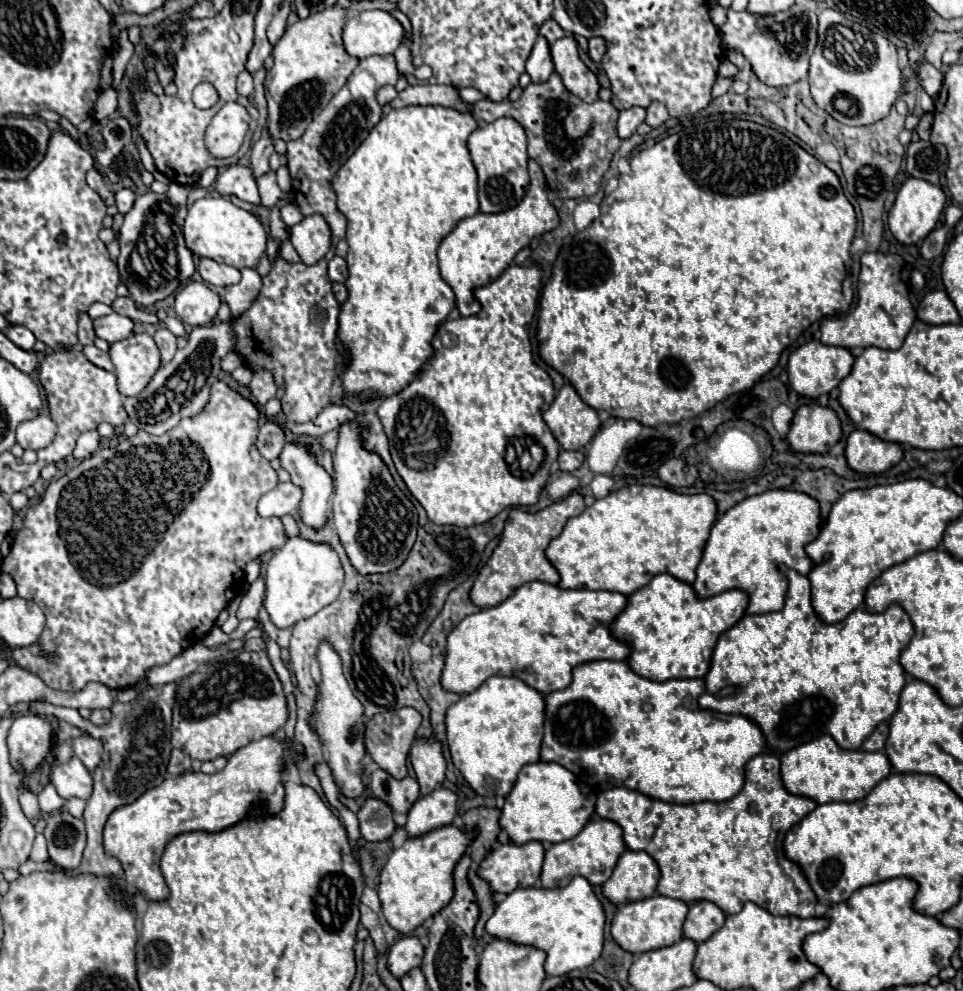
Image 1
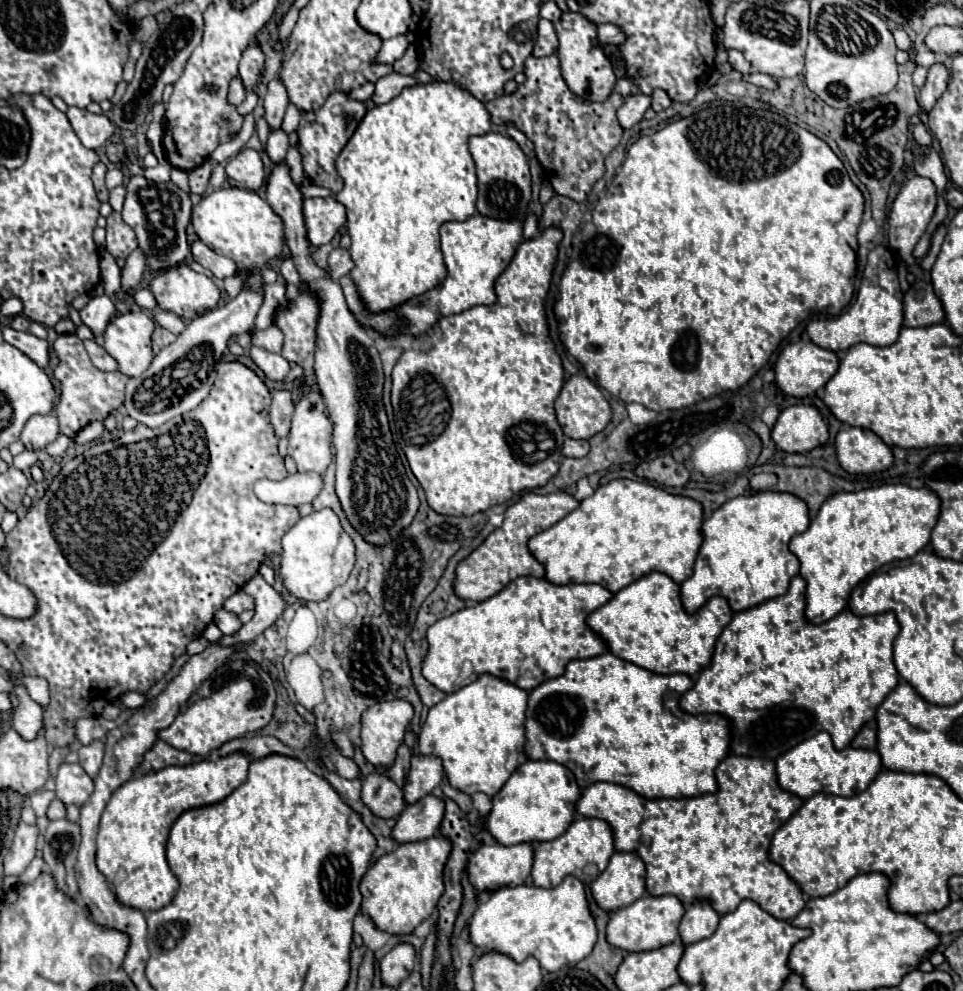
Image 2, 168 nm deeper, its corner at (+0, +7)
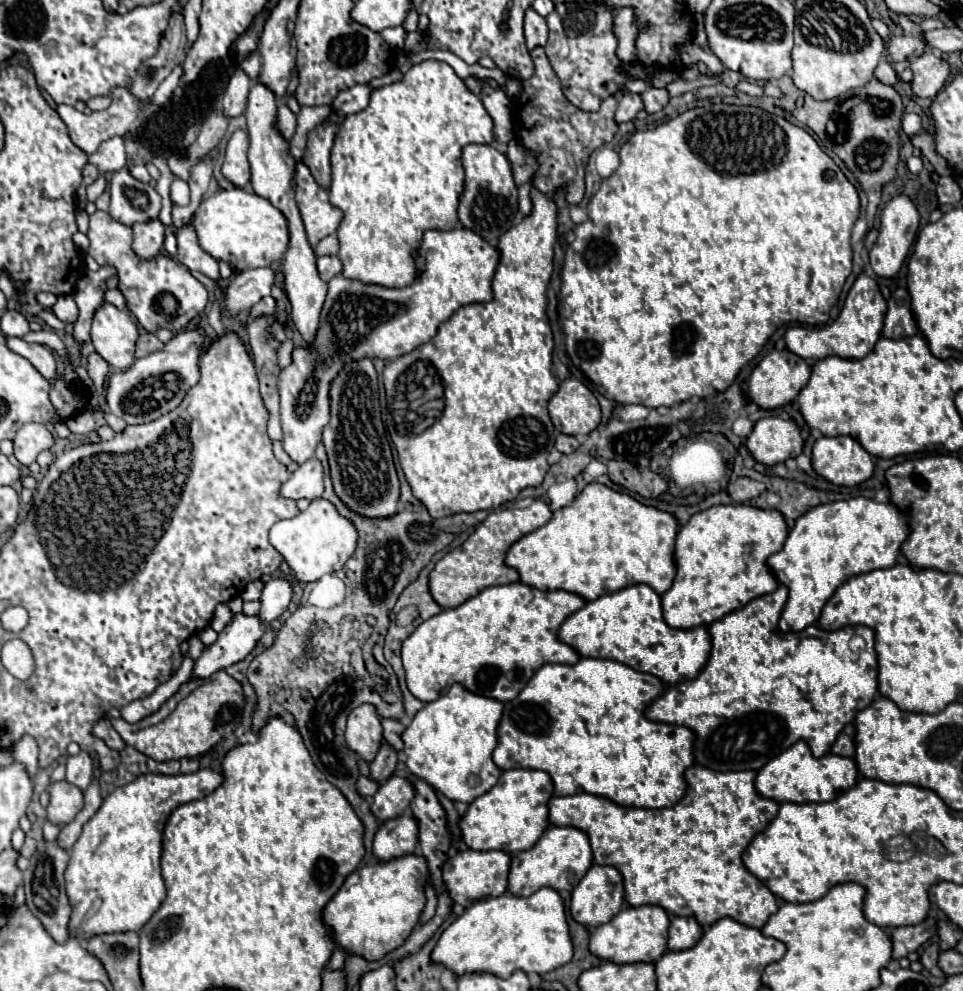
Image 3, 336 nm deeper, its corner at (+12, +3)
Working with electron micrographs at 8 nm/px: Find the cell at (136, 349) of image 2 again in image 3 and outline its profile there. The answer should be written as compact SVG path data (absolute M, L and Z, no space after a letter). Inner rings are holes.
M104 303L94 315L90 335L96 353L114 371L128 371L132 367L138 325L130 311L120 311L112 303Z

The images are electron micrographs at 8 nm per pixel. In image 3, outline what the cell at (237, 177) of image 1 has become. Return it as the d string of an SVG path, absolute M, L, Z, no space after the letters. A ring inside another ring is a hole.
M236 131L226 147L226 159L222 165L222 173L236 187L246 187L250 181L250 165L248 165L248 133Z

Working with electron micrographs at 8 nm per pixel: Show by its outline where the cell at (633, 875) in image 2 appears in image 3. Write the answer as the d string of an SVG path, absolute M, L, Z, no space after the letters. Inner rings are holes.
M592 865L572 891L572 917L590 927L598 927L624 905L624 879L612 865Z

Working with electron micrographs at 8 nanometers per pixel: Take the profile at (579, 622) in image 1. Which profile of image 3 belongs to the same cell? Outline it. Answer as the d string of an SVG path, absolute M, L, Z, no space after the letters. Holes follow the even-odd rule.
M508 583L498 587L488 587L466 603L444 609L438 615L424 621L404 643L402 643L402 663L406 671L406 683L414 697L420 701L436 701L454 683L464 685L468 691L492 697L498 701L512 701L526 681L546 663L576 663L580 659L578 651L558 639L560 625L574 611L582 609L586 601L568 591L540 591L524 583Z

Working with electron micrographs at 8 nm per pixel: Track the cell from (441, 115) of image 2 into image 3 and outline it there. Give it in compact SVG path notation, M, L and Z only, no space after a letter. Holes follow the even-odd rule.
M424 61L418 65L412 65L406 73L404 79L392 85L384 85L380 89L372 91L370 97L370 105L354 115L348 115L344 119L344 123L340 125L336 139L334 139L334 147L332 147L332 185L330 185L330 203L338 209L342 209L344 219L338 227L338 241L340 241L340 261L344 265L344 277L346 279L356 279L364 285L380 285L380 287L408 287L414 283L418 267L416 267L416 253L420 249L422 243L422 235L428 229L454 229L458 225L458 203L460 203L460 195L464 191L464 169L460 163L460 155L462 155L462 147L470 145L470 143L494 143L494 135L492 135L492 121L490 115L486 113L482 101L472 95L464 81L454 73L454 69L448 63L442 61Z

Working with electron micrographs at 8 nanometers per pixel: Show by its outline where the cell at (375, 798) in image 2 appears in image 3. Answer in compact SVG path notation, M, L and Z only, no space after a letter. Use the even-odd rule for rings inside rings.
M382 743L376 759L370 763L372 779L376 783L384 783L386 779L392 777L394 769L396 769L396 763L398 763L398 753L394 749L390 749L386 743Z

